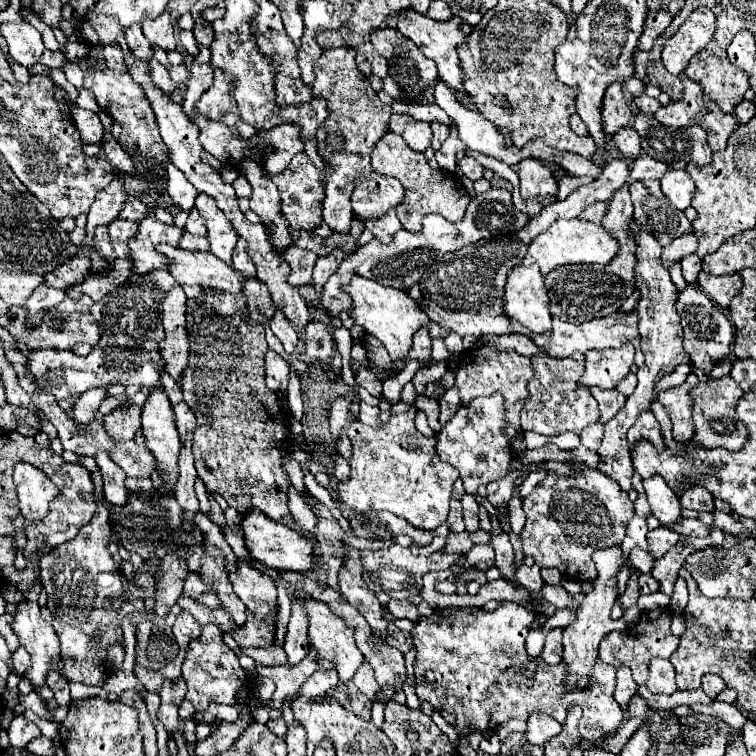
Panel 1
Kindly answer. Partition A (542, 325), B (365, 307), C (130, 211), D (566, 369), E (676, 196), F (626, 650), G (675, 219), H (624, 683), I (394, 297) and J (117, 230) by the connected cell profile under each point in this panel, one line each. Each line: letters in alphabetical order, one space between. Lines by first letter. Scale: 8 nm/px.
A
B I
C
D
E
F
G
H
J

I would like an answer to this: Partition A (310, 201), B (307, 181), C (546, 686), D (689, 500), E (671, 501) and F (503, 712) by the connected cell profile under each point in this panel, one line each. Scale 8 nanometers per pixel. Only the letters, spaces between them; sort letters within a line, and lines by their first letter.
A B
C F
D
E

